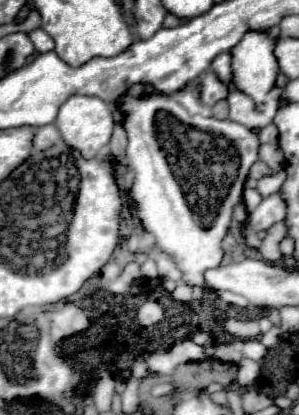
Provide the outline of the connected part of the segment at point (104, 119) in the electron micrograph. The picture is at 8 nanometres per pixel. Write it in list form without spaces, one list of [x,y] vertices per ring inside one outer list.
[[[72,96],[60,106],[54,124],[58,126],[64,142],[70,148],[80,150],[84,158],[96,158],[102,152],[102,148],[110,142],[114,130],[114,116],[112,116],[112,108],[96,96]]]

